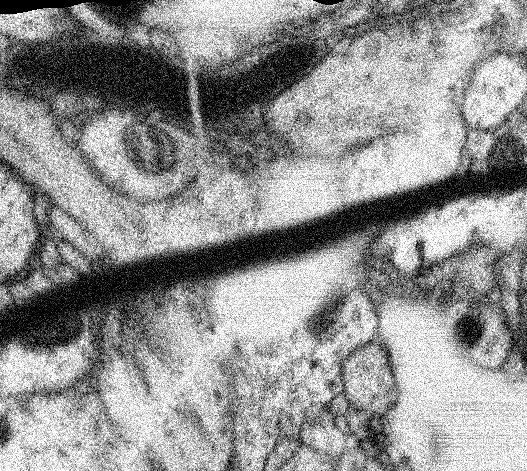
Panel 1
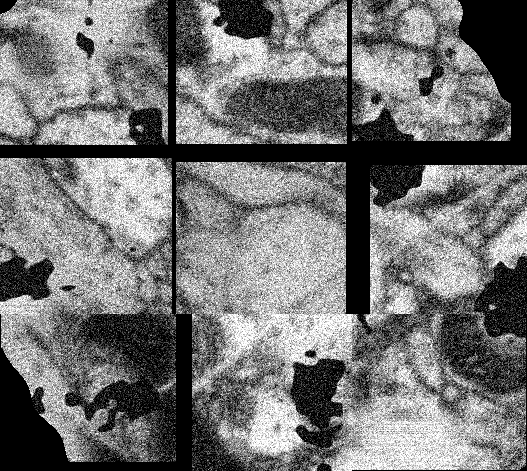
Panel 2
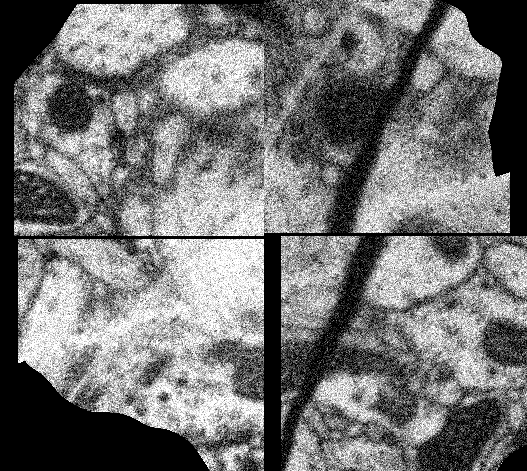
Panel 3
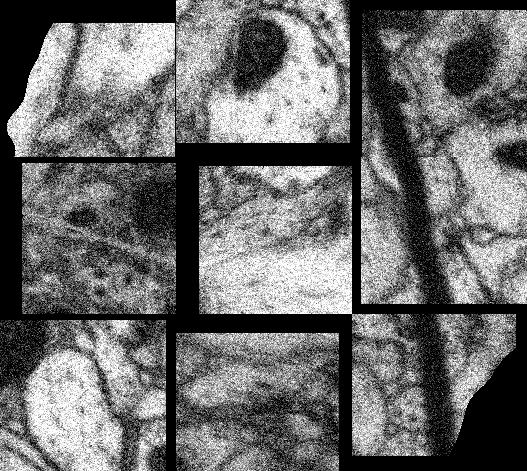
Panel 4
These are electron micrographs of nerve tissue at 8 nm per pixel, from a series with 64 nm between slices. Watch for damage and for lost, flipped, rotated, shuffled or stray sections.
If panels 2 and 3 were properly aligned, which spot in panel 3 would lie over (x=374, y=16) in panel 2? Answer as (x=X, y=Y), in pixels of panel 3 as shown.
(x=251, y=460)

